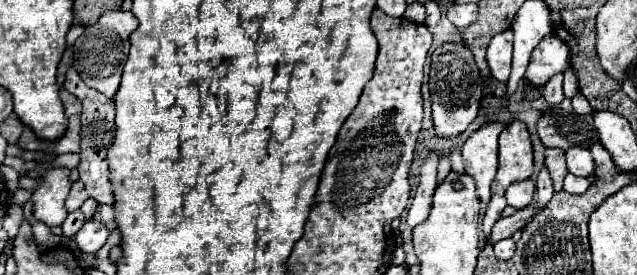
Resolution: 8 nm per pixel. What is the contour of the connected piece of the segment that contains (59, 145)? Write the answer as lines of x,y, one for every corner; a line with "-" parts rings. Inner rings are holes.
80,115
70,117
70,125
68,125
66,135
62,139
58,139
54,145
50,145
50,151
56,155
80,151

